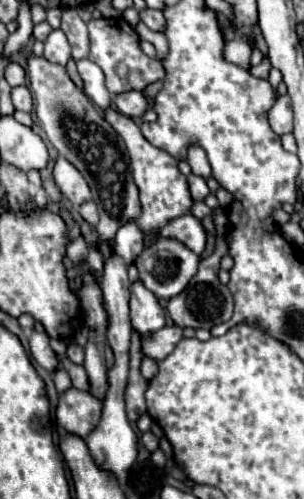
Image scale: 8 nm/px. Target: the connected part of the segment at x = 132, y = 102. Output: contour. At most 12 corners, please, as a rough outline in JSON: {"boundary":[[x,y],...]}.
{"boundary":[[125,91],[113,97],[119,113],[141,117],[147,99],[141,91]]}

